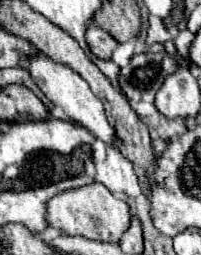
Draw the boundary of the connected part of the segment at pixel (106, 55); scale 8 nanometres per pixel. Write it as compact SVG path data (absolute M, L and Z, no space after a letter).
M90 25L88 33L86 33L86 41L90 51L98 57L98 59L110 59L112 51L118 47L118 41L114 37L110 37L104 29Z

